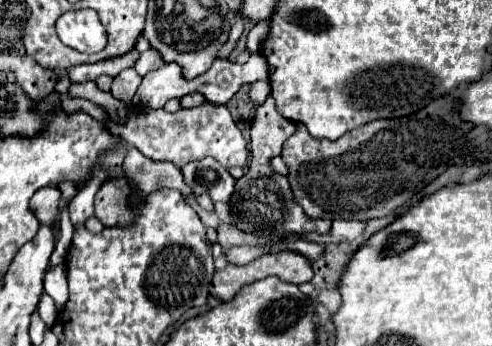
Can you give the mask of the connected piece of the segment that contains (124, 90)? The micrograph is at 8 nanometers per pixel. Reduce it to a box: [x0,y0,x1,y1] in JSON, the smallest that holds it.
[110,68,138,102]

